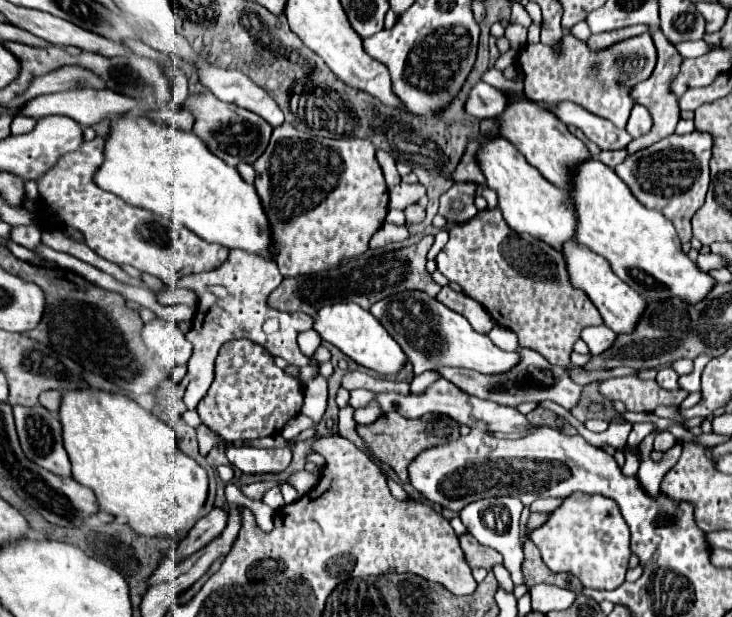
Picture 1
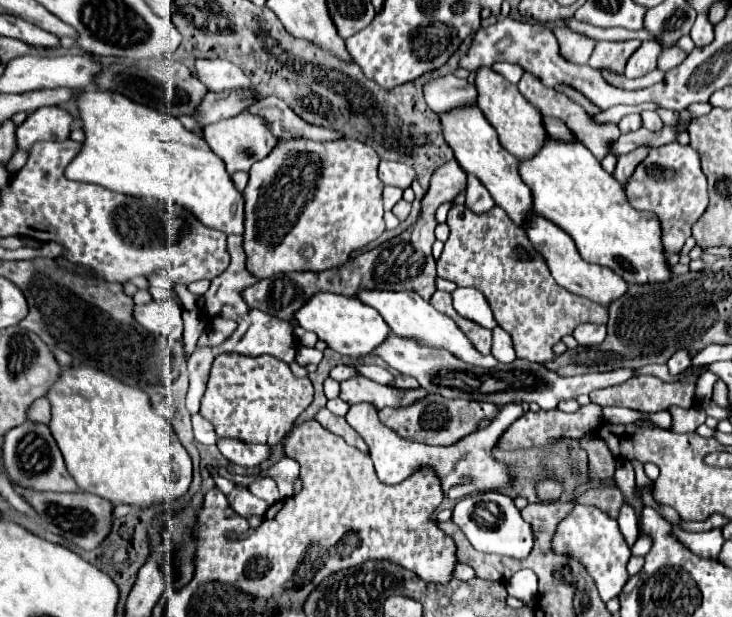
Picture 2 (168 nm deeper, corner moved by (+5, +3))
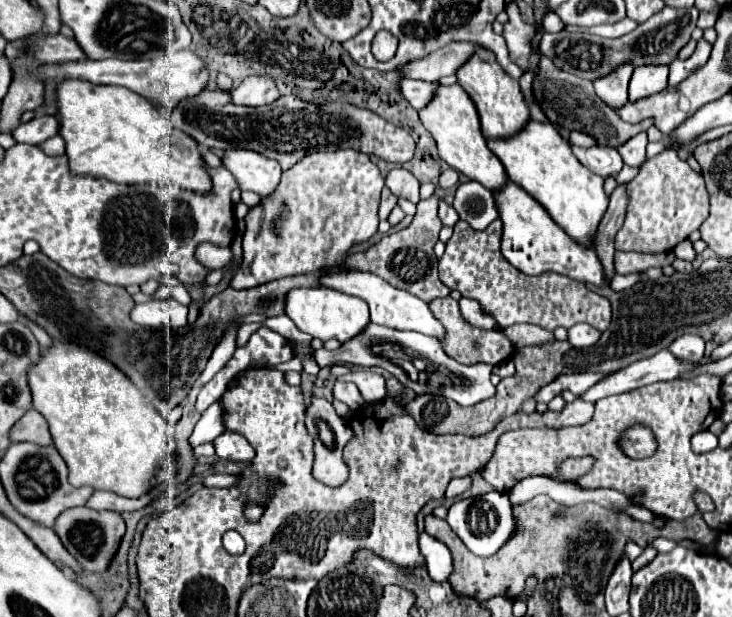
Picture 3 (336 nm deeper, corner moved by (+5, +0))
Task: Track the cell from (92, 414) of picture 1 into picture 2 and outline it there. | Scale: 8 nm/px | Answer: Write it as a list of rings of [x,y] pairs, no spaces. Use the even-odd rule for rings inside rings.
[[[73,363],[63,369],[45,397],[53,413],[49,429],[63,453],[69,475],[81,491],[101,495],[115,505],[129,503],[137,507],[151,507],[153,503],[179,499],[187,493],[191,485],[191,457],[185,447],[181,447],[173,427],[153,411],[149,395],[143,389],[125,385],[113,375],[97,371],[97,367]]]

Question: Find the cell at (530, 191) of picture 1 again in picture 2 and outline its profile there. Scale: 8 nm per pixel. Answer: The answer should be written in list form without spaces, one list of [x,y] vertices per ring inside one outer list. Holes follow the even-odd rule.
[[[465,105],[465,107],[459,107],[459,109],[447,111],[447,113],[439,113],[439,119],[441,119],[445,143],[453,149],[455,159],[461,165],[461,169],[465,173],[477,175],[479,181],[487,187],[487,191],[495,199],[495,203],[503,211],[507,211],[507,215],[517,225],[521,225],[521,221],[525,219],[525,213],[529,213],[529,209],[531,209],[531,191],[519,177],[517,159],[507,149],[501,147],[497,133],[487,123],[481,109],[475,107],[475,105]]]

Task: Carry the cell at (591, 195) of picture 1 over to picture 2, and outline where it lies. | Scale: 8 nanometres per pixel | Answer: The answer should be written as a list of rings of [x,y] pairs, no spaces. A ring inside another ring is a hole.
[[[547,137],[547,143],[543,143],[535,157],[519,161],[519,175],[531,189],[533,211],[567,231],[585,261],[609,267],[629,285],[671,279],[661,249],[659,221],[653,213],[633,209],[623,187],[581,143]]]

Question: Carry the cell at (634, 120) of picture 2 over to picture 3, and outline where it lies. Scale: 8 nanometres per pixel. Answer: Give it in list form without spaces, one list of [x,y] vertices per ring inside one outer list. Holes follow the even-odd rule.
[[[639,132],[619,146],[619,154],[625,164],[639,166],[645,162],[645,146],[647,146],[647,134]]]

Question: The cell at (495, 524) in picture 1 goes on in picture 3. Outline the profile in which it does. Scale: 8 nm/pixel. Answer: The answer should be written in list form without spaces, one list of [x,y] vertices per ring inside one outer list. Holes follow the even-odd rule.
[[[489,492],[477,498],[467,498],[467,500],[457,500],[447,514],[447,522],[451,530],[465,542],[465,546],[477,554],[477,556],[491,556],[495,554],[501,546],[505,546],[515,534],[517,534],[517,518],[513,514],[513,506],[507,498],[505,492]]]

